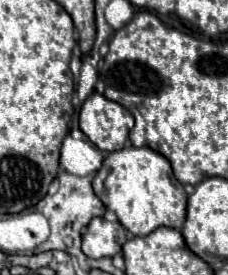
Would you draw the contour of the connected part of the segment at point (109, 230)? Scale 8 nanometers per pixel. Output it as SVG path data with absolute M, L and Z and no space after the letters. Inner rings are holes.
M95 217L89 223L87 233L83 235L83 253L93 259L113 257L121 253L125 241L127 237L125 237L125 229L121 223L117 221L111 223L103 217Z

